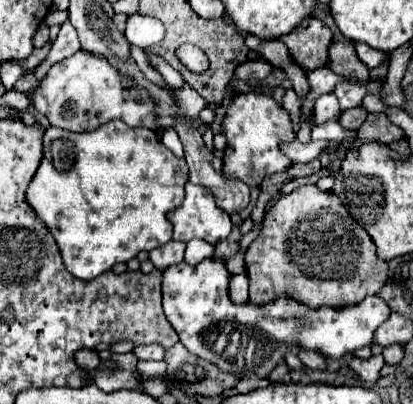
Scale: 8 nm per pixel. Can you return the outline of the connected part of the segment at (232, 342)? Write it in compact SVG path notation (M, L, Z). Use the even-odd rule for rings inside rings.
M215 257L201 261L197 267L187 263L171 265L163 271L163 311L187 351L235 375L249 373L249 377L257 375L265 379L269 371L283 361L285 351L295 345L325 357L353 353L355 349L371 345L375 329L391 315L389 305L379 295L365 297L361 303L341 309L307 309L289 297L279 297L265 307L253 303L233 305L227 293L229 277L225 263ZM239 327L243 327L243 333Z

